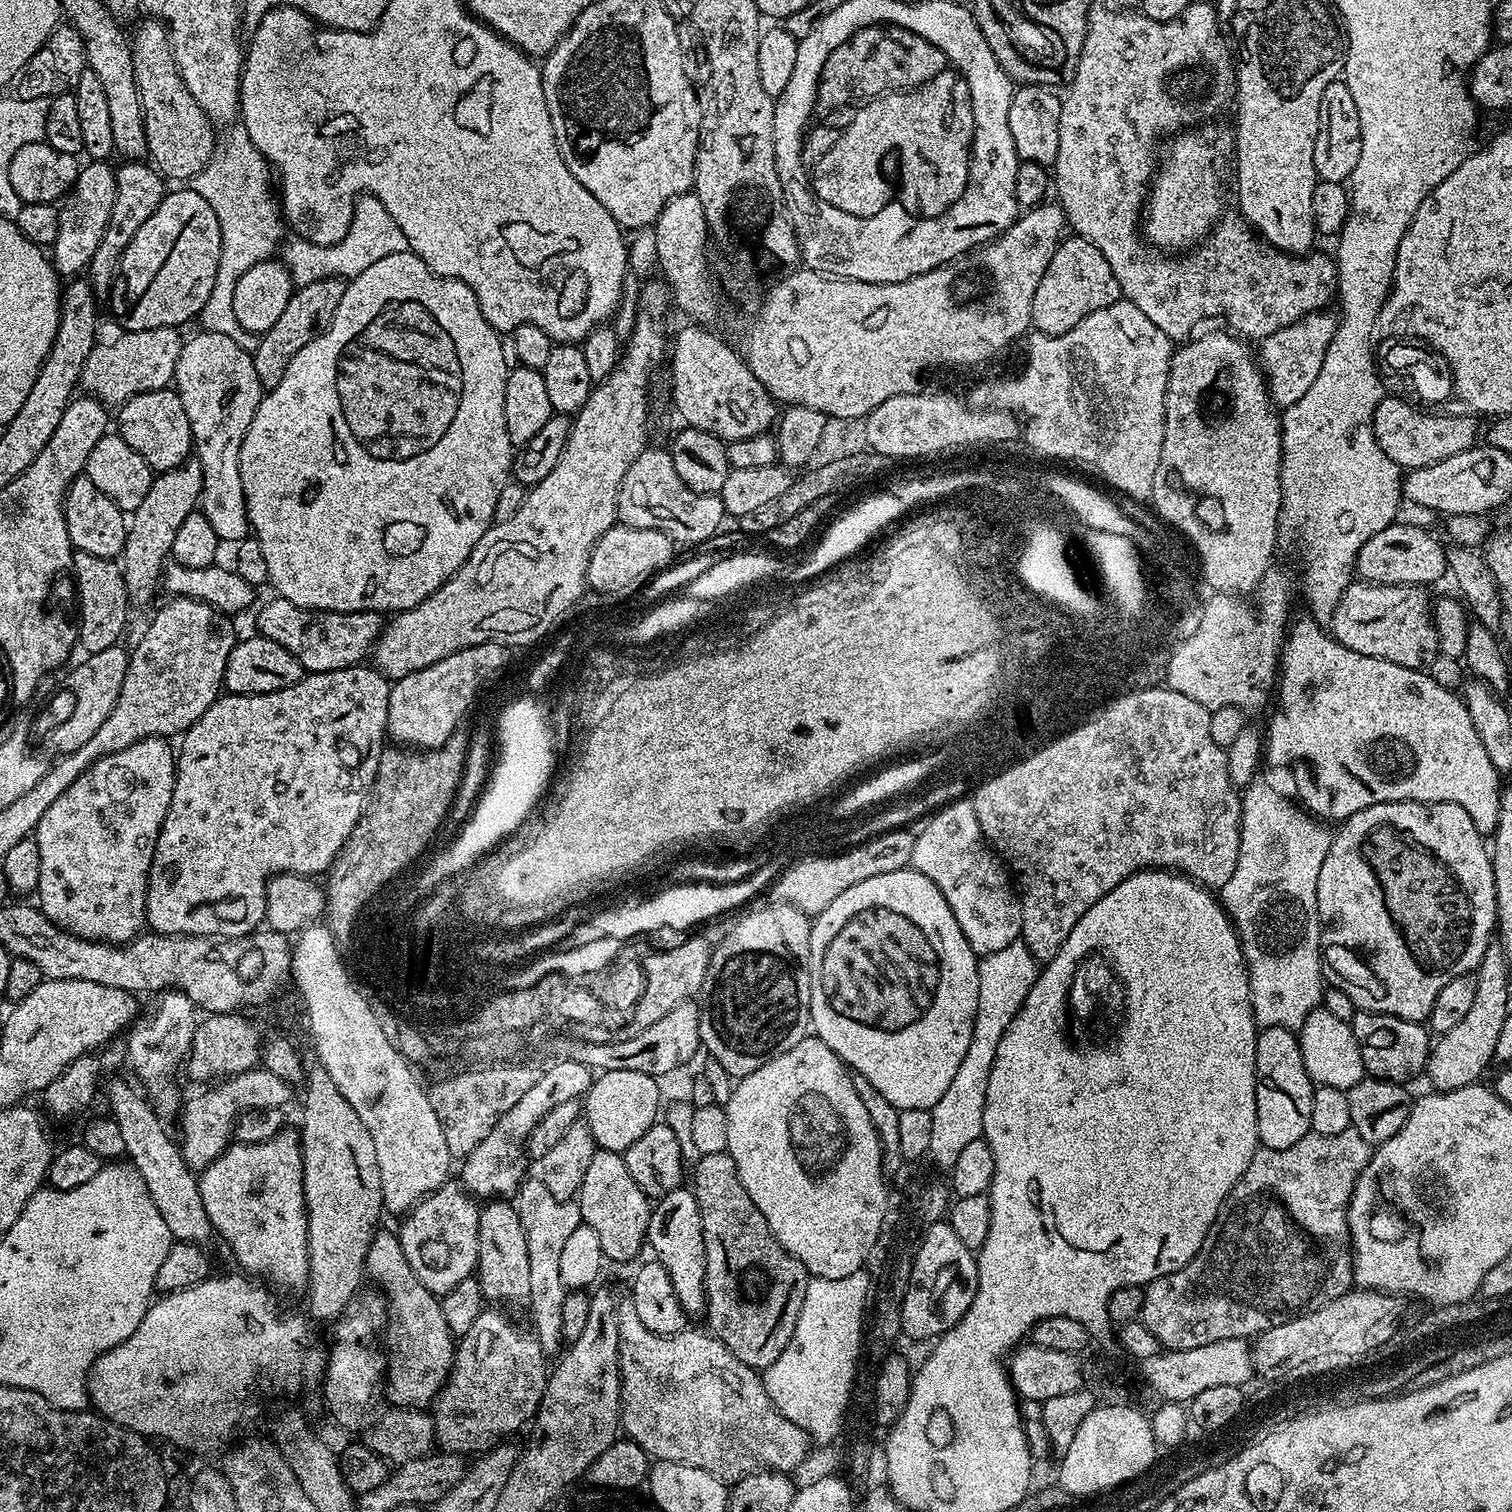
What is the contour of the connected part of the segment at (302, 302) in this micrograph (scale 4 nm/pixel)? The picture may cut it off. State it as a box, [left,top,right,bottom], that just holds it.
[251,276,346,390]

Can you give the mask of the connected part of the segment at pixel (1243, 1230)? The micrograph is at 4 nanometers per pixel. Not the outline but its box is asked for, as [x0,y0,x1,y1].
[1140,1127,1373,1352]

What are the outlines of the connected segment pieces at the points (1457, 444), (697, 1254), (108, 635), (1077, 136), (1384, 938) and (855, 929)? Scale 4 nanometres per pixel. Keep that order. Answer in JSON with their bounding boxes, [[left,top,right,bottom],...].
[[1374,394,1477,470],[647,1186,707,1313],[70,551,130,653],[1054,2,1338,342],[1318,800,1497,1021],[808,866,978,1110]]

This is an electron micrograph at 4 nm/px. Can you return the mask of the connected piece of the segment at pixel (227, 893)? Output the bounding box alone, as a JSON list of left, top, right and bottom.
[146,666,392,936]

